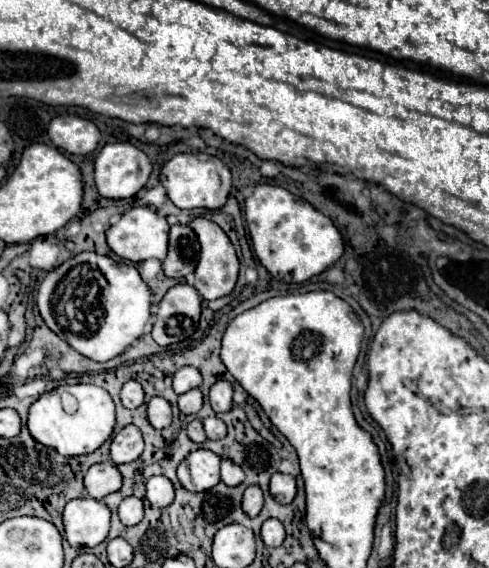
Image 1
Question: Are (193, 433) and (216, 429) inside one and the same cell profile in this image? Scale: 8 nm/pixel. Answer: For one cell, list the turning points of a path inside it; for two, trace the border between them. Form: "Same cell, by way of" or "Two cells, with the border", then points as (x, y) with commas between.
Two cells, with the border (202, 421), (207, 438)

